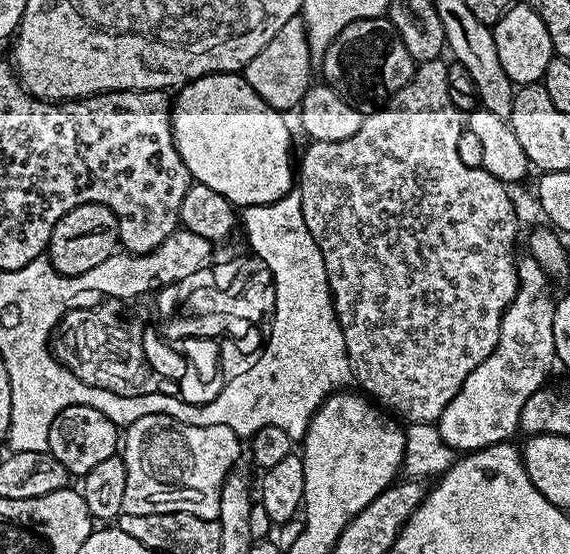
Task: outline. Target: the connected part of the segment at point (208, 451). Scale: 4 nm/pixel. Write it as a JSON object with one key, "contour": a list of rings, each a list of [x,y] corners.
{"contour":[[[146,415],[137,417],[137,421],[126,424],[121,435],[121,458],[125,461],[125,497],[121,500],[123,514],[129,513],[189,513],[193,517],[202,519],[219,518],[219,506],[221,505],[221,485],[225,485],[225,477],[230,471],[236,470],[239,459],[239,443],[241,437],[229,429],[229,425],[185,425],[173,417],[164,415]]]}

